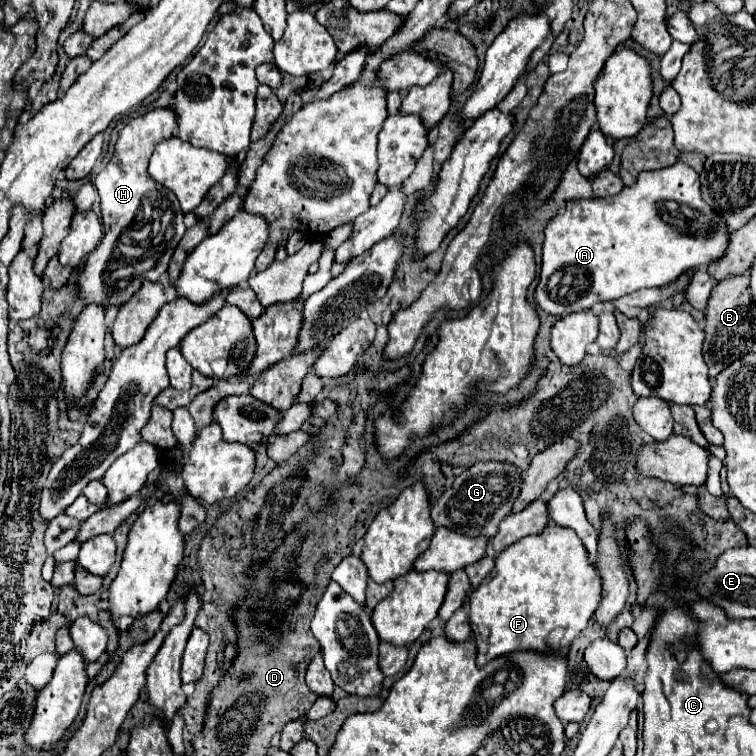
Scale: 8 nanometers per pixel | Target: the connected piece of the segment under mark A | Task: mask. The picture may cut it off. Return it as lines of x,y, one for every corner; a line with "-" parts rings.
674,164
670,168
664,170
654,170
654,172
640,172
638,180
632,186
626,186
618,196
604,200
604,198
590,198
590,200
570,200
566,202
566,208
562,214
554,216
548,226
546,226
546,238
544,238
544,248
542,248
542,274
540,274
540,282
536,288
536,302
540,304
540,308
548,314
556,314
556,316
564,316
570,312
580,312
586,308
592,308
596,302
610,302
616,300
620,296
626,296
630,292
642,290
642,288
658,288
664,284
674,282
680,274
700,268
704,264
716,262
724,256
726,248
728,248
728,240
730,240
730,232
726,222
704,202
702,198
702,190
700,190
700,176
694,168
686,166
686,164

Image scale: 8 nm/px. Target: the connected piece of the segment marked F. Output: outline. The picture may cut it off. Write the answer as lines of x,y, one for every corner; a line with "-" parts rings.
550,522
540,536
528,536
502,550
492,572
468,598
470,628
478,646
478,666
518,650
562,654
588,626
600,606
602,580
588,564
580,538

